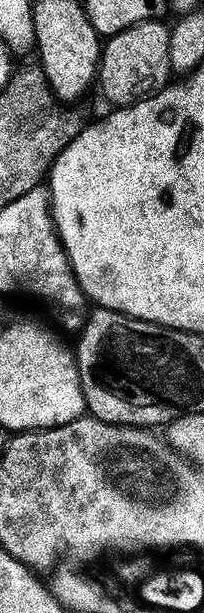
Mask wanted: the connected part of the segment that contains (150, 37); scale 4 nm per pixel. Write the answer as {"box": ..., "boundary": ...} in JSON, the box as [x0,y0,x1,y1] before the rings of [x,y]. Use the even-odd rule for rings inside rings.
{"box":[97,19,171,108],"boundary":[[[161,19],[140,21],[139,24],[120,30],[102,44],[102,55],[98,62],[97,87],[102,87],[102,96],[110,106],[129,108],[145,96],[165,88],[171,83],[168,38],[170,28]]]}

